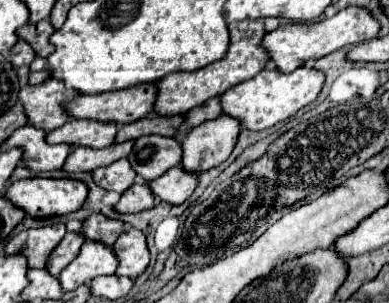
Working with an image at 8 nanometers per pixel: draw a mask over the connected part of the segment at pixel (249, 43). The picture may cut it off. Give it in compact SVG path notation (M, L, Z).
M246 19L246 21L234 21L228 25L230 29L230 49L224 59L214 61L202 69L196 71L182 71L176 75L168 75L168 79L160 79L156 83L158 87L158 99L156 99L156 115L182 115L194 109L196 105L202 105L210 97L222 95L230 87L252 79L258 75L268 63L270 63L270 53L264 51L262 39L266 35L264 19Z

